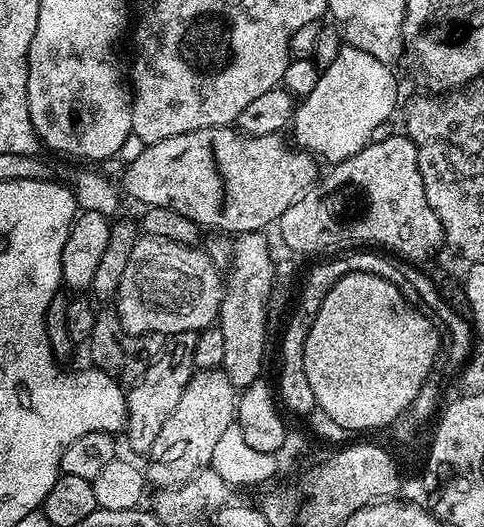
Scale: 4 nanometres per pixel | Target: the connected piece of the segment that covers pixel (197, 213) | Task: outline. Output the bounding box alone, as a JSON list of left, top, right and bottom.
[121,126,321,236]

